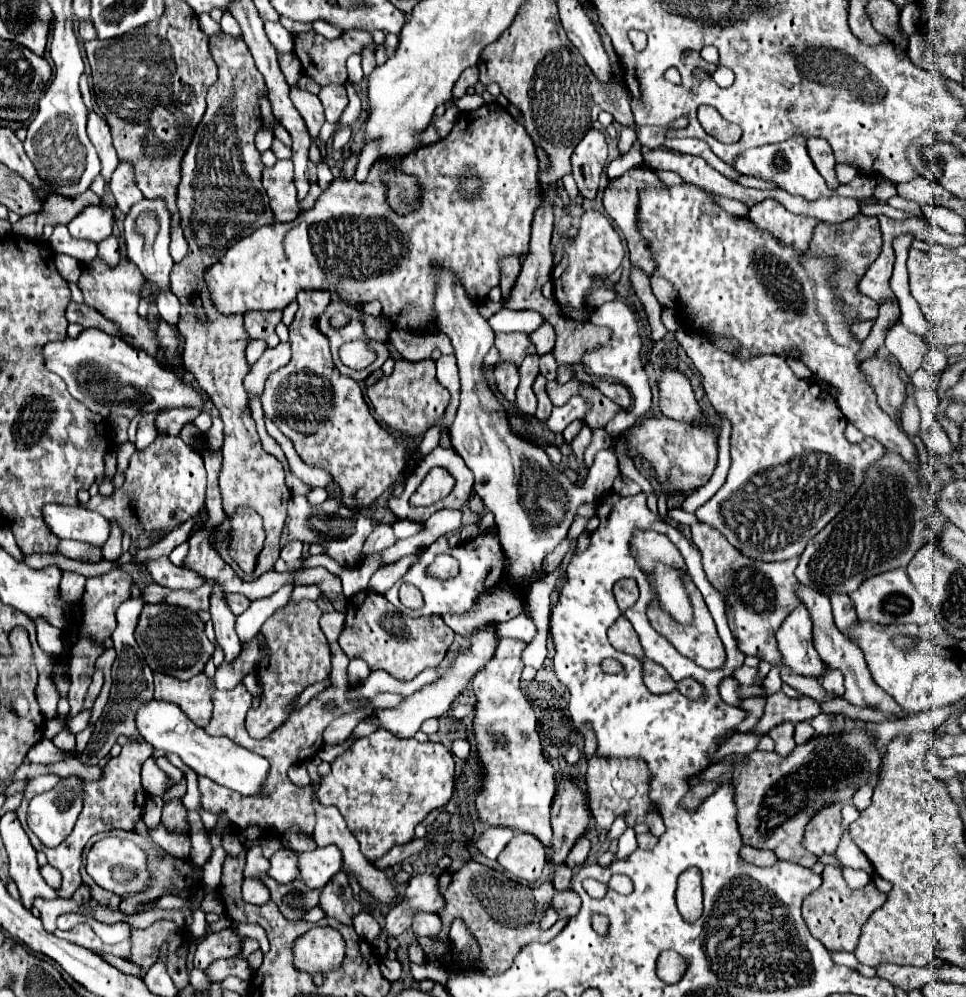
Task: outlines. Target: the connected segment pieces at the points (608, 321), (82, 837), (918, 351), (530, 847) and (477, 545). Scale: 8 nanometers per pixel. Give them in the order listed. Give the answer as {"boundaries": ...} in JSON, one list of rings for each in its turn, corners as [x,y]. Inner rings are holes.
{"boundaries":[[[[618,301],[618,303],[604,303],[598,309],[594,309],[594,313],[590,315],[590,323],[608,327],[610,329],[610,341],[606,345],[600,345],[600,347],[592,349],[592,351],[586,351],[584,357],[582,357],[582,363],[596,377],[612,377],[612,379],[624,383],[632,391],[634,398],[632,410],[620,411],[605,427],[610,436],[616,437],[632,427],[636,419],[650,409],[650,401],[652,401],[652,393],[650,393],[650,387],[648,387],[648,377],[646,377],[646,371],[640,363],[642,339],[640,339],[640,331],[638,331],[638,321],[636,321],[634,309],[630,305],[626,305],[624,301]]],[[[134,735],[128,737],[128,743],[122,747],[122,753],[118,757],[110,759],[108,765],[104,767],[104,779],[84,781],[84,809],[74,825],[74,831],[66,837],[66,841],[62,841],[54,849],[50,849],[46,845],[40,847],[40,851],[46,853],[48,863],[62,873],[62,887],[56,891],[60,897],[68,899],[82,883],[80,873],[78,873],[80,871],[80,853],[92,835],[96,835],[100,831],[110,831],[116,827],[122,827],[126,831],[134,829],[134,823],[142,815],[142,805],[146,803],[146,793],[142,793],[142,785],[140,785],[140,767],[148,757],[152,757],[152,753],[154,753],[154,747],[150,747],[146,741],[142,741],[142,737],[134,737]]],[[[898,323],[886,335],[886,349],[892,357],[896,357],[900,361],[900,365],[908,371],[908,375],[912,375],[914,371],[918,371],[922,367],[924,355],[930,347],[926,345],[926,341],[920,335],[908,331],[902,323]]],[[[516,833],[504,851],[498,855],[498,863],[520,881],[526,881],[528,885],[536,883],[542,875],[542,869],[546,865],[546,849],[544,845],[528,835],[528,833]]],[[[490,531],[490,533],[482,533],[478,535],[476,539],[470,539],[470,541],[464,541],[460,543],[458,547],[452,547],[452,555],[460,561],[460,575],[454,577],[454,579],[436,579],[432,575],[426,573],[426,567],[430,565],[430,561],[434,561],[434,557],[438,553],[448,553],[448,539],[446,537],[440,537],[434,545],[430,545],[424,553],[420,553],[420,561],[398,581],[394,583],[392,589],[388,589],[384,593],[386,599],[390,599],[392,605],[396,605],[402,613],[410,615],[410,617],[422,617],[422,615],[444,615],[444,613],[464,613],[470,609],[470,605],[476,603],[476,599],[488,589],[494,587],[496,581],[500,581],[502,577],[502,571],[506,571],[506,557],[502,553],[502,547],[498,545],[498,533],[496,531]],[[440,545],[446,545],[446,551],[440,551]],[[402,583],[412,583],[416,585],[422,595],[424,595],[424,607],[418,609],[418,611],[412,611],[412,609],[406,609],[400,601],[398,601],[398,589]]]]}

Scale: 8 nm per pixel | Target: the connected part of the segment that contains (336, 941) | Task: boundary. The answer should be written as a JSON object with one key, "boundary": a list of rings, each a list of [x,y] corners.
{"boundary":[[[312,927],[294,945],[296,967],[314,973],[316,981],[322,981],[322,973],[338,969],[344,959],[342,935],[332,927]]]}

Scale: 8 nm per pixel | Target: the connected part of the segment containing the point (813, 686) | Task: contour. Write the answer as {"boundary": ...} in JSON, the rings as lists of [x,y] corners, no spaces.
{"boundary":[[[780,675],[782,683],[790,685],[792,689],[800,691],[802,695],[810,695],[816,701],[830,701],[835,697],[830,693],[826,693],[824,688],[820,685],[819,680],[813,677],[805,677],[803,675]]]}

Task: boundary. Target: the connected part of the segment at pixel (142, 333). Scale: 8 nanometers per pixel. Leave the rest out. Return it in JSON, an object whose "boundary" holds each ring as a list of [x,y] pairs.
{"boundary":[[[92,259],[90,263],[84,263],[84,265],[82,265],[82,275],[80,275],[78,287],[82,289],[84,303],[90,305],[92,309],[96,309],[98,313],[102,313],[106,319],[114,321],[114,323],[122,329],[124,337],[130,339],[130,343],[134,343],[134,345],[140,347],[142,351],[150,353],[152,357],[156,355],[158,345],[162,345],[164,351],[166,351],[166,357],[168,357],[170,367],[174,367],[174,365],[180,361],[180,357],[176,355],[178,333],[172,329],[172,325],[164,323],[162,319],[160,319],[158,329],[156,329],[156,333],[154,333],[154,331],[150,331],[150,327],[146,325],[146,319],[138,317],[138,313],[136,313],[138,303],[140,303],[138,289],[142,287],[142,281],[144,281],[144,277],[138,273],[138,267],[136,267],[132,261],[128,261],[128,259],[122,259],[122,261],[118,263],[118,267],[114,267],[114,269],[106,267],[100,259]]]}

